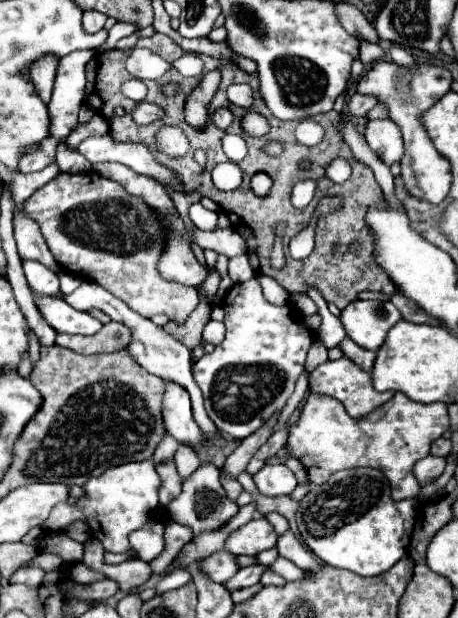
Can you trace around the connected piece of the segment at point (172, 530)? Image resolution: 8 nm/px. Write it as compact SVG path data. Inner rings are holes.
M168 519L164 539L166 539L166 549L162 551L160 559L152 561L152 567L156 567L156 571L164 571L164 567L168 567L168 563L172 563L172 559L178 555L180 547L184 547L184 543L188 543L188 539L192 539L192 529Z

